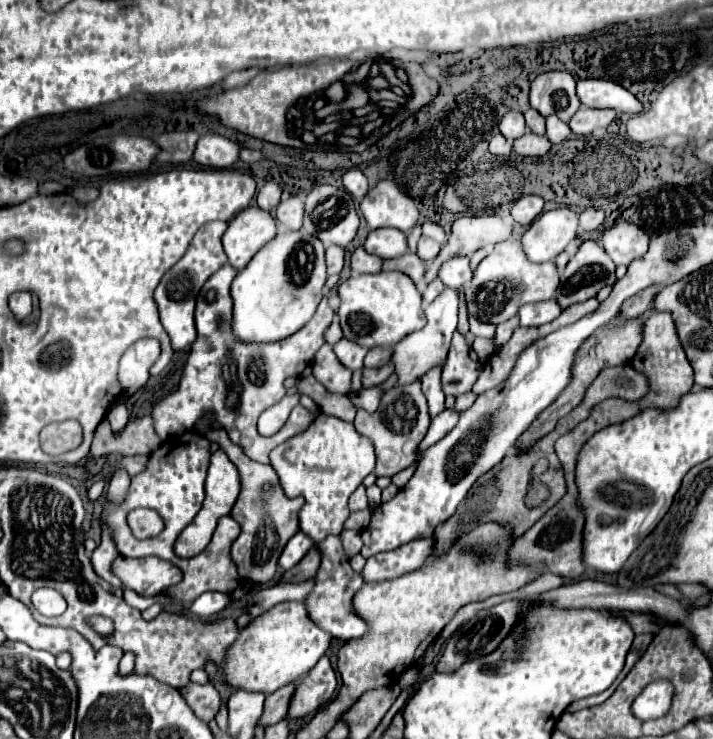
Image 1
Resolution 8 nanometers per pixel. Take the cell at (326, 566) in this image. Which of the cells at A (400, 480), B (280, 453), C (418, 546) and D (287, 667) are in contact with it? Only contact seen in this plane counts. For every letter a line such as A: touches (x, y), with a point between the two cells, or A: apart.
A: apart
B: touches (326, 537)
C: touches (361, 578)
D: touches (315, 623)

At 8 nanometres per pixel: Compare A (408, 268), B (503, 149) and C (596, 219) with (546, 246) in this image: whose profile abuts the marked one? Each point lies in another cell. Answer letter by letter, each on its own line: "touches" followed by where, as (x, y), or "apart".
A: apart
B: apart
C: touches (578, 223)

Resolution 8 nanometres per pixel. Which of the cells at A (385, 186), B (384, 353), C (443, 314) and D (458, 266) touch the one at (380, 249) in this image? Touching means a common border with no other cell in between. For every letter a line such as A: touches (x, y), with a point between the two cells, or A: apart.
A: touches (389, 227)
B: apart
C: apart
D: apart

